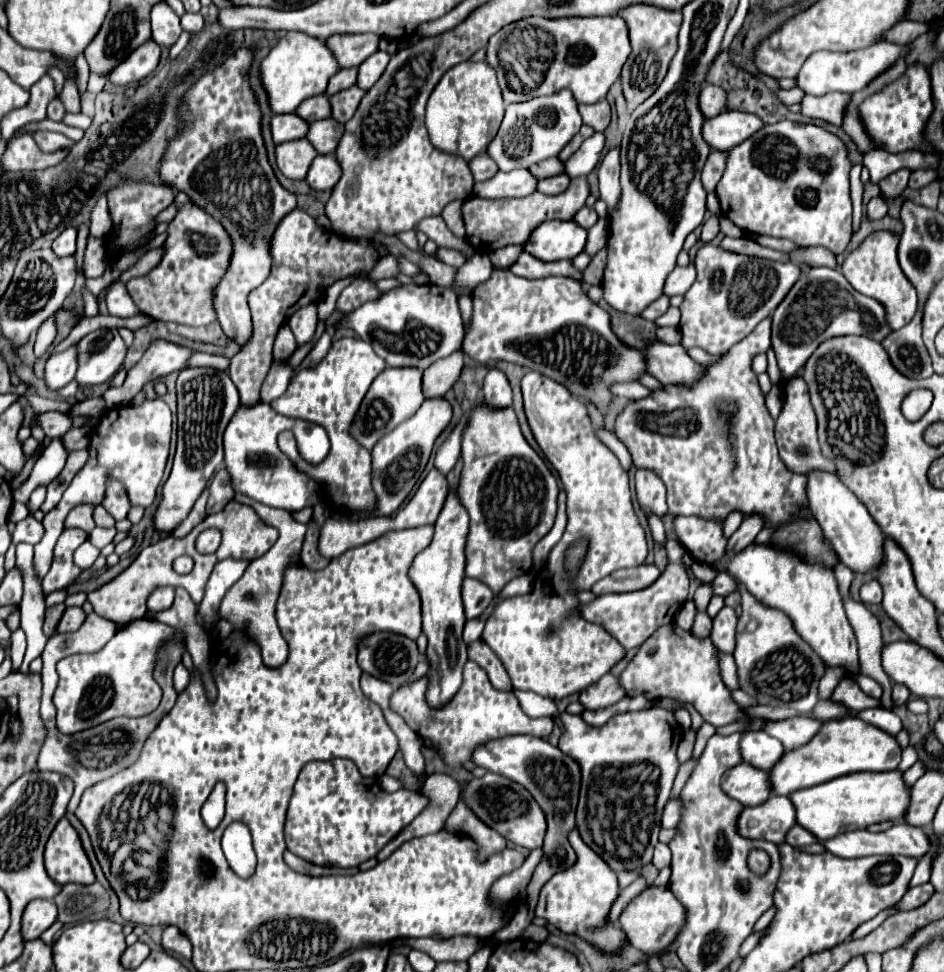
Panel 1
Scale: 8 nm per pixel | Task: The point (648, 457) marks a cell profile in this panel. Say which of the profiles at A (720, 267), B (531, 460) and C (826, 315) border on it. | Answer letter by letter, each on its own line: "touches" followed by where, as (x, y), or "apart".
A: touches (745, 336)
B: apart
C: touches (770, 331)

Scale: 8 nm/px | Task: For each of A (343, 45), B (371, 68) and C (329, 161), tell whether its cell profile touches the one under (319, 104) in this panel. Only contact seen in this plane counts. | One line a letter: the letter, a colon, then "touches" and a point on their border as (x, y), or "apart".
A: apart
B: apart
C: apart

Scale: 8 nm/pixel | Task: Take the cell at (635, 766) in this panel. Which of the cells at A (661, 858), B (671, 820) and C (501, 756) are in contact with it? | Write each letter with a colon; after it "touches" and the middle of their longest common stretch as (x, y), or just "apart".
A: touches (653, 851)
B: touches (662, 813)
C: touches (580, 780)

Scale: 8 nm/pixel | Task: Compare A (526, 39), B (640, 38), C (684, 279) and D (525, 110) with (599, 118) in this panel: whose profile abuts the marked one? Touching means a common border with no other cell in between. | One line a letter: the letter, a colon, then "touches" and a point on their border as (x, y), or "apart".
A: touches (593, 102)
B: apart
C: apart
D: touches (579, 114)

